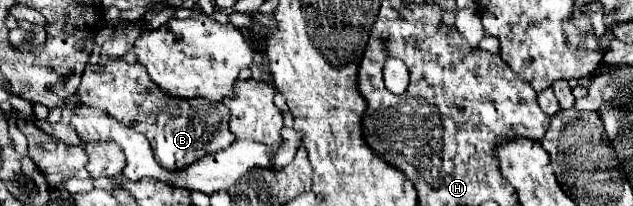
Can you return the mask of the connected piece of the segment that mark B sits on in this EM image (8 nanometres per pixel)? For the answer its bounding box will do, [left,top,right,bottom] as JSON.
[81,59,235,169]

